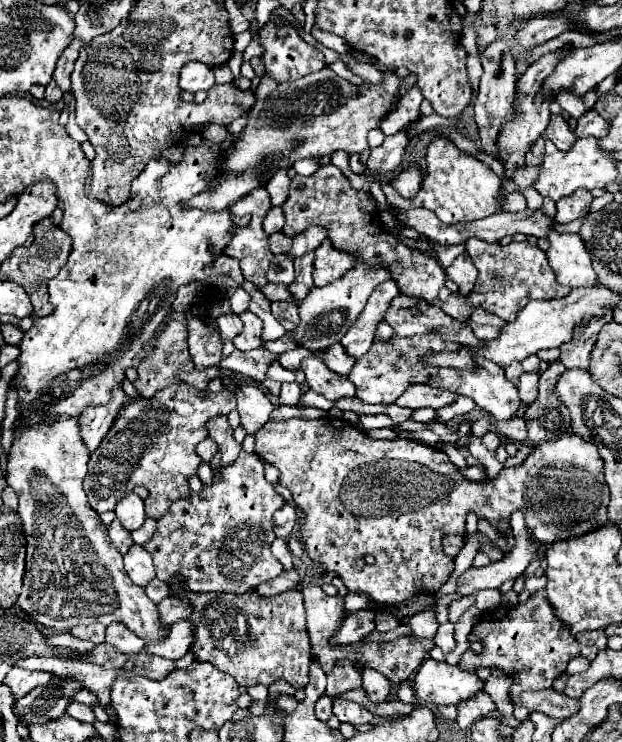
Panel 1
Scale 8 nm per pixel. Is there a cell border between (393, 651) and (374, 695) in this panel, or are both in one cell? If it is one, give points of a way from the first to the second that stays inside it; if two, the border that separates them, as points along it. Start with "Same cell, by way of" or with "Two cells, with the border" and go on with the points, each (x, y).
Two cells, with the border (364, 669), (380, 671), (380, 674), (383, 674), (384, 678), (387, 678), (388, 682), (394, 684), (395, 687)

